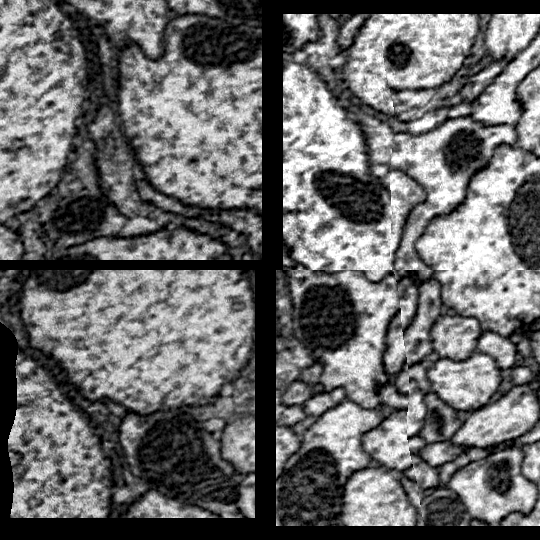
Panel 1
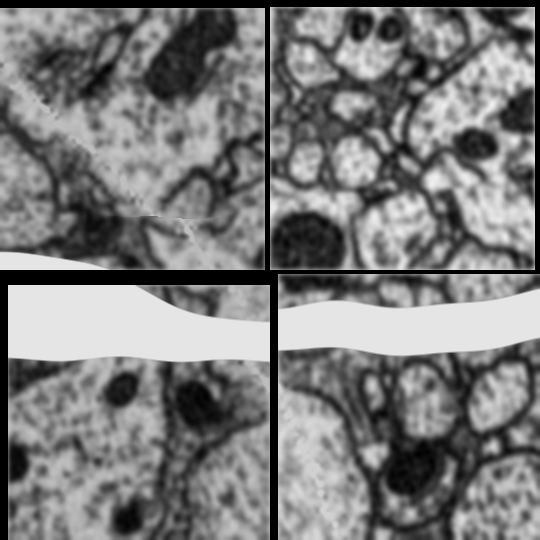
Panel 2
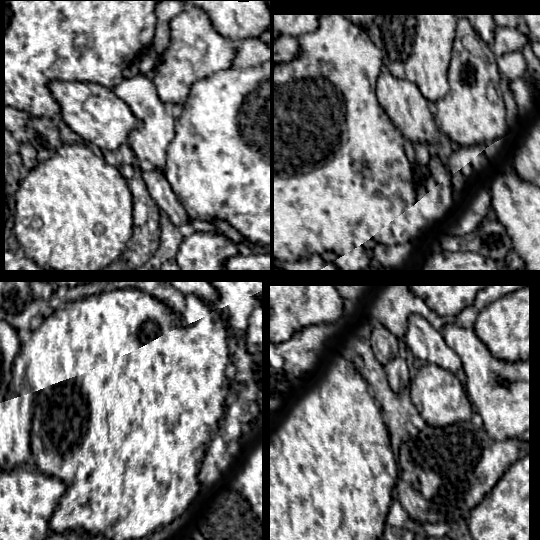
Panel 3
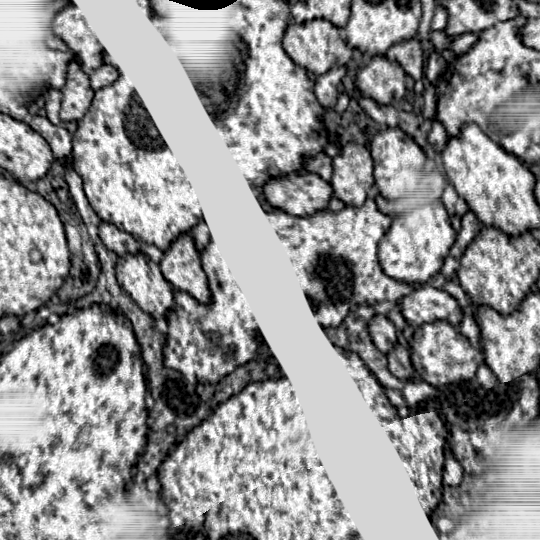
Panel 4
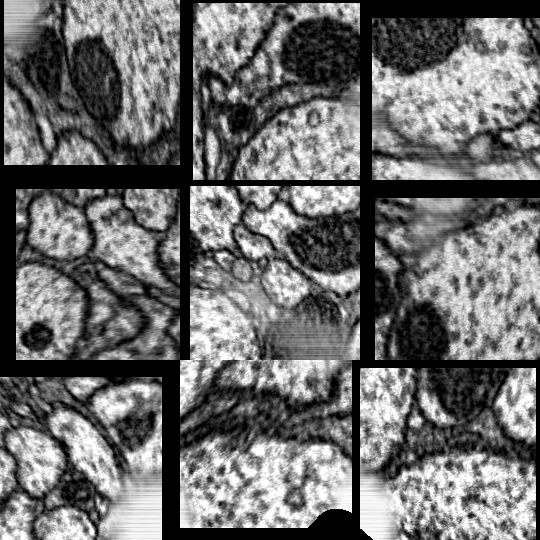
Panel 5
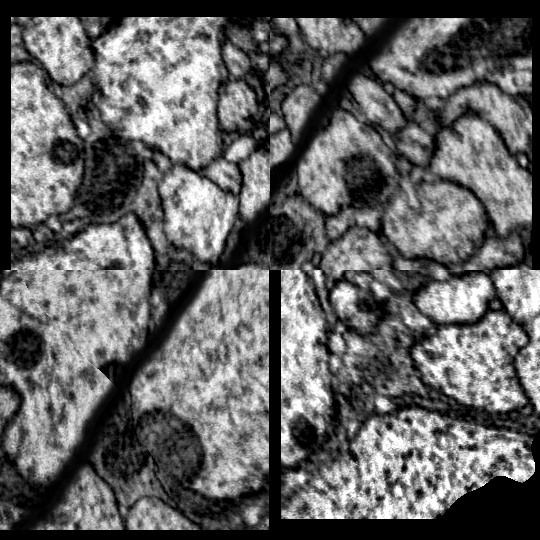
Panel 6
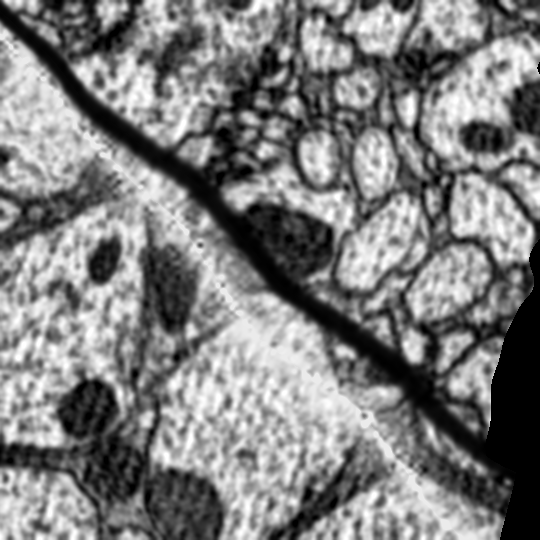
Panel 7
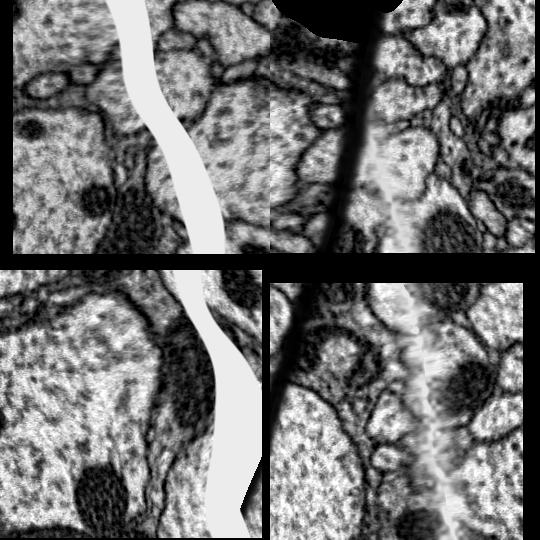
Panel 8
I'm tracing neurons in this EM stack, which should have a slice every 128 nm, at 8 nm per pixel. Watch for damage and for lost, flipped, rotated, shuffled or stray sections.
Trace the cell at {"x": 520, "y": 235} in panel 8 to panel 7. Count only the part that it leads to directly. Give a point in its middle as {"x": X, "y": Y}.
{"x": 434, "y": 199}

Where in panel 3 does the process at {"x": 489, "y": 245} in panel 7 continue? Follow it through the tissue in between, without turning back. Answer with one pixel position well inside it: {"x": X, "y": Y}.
{"x": 538, "y": 232}

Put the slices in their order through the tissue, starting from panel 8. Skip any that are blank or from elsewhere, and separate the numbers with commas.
8, 6, 7, 2, 4, 3, 5, 1

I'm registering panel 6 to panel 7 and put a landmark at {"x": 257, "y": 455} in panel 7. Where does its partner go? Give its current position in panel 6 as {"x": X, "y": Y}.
{"x": 226, "y": 394}

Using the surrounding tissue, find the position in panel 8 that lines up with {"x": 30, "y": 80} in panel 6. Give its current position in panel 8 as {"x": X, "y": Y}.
{"x": 79, "y": 128}

